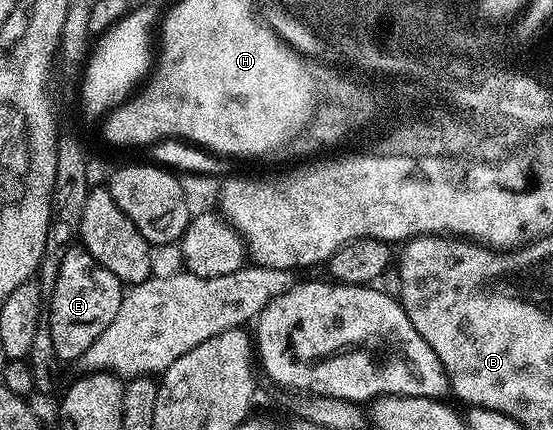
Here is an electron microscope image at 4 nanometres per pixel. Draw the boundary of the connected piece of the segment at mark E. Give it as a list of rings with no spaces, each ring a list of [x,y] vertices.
[[[71,245],[68,253],[64,253],[64,261],[60,261],[56,285],[48,296],[48,326],[52,333],[52,349],[56,349],[58,360],[81,360],[88,345],[92,345],[92,341],[96,341],[96,337],[100,337],[100,333],[104,333],[104,329],[112,325],[112,317],[116,317],[116,312],[120,309],[123,294],[124,284],[116,276],[108,273],[108,269],[104,269],[104,265],[100,265],[100,261],[92,258],[82,246]]]

